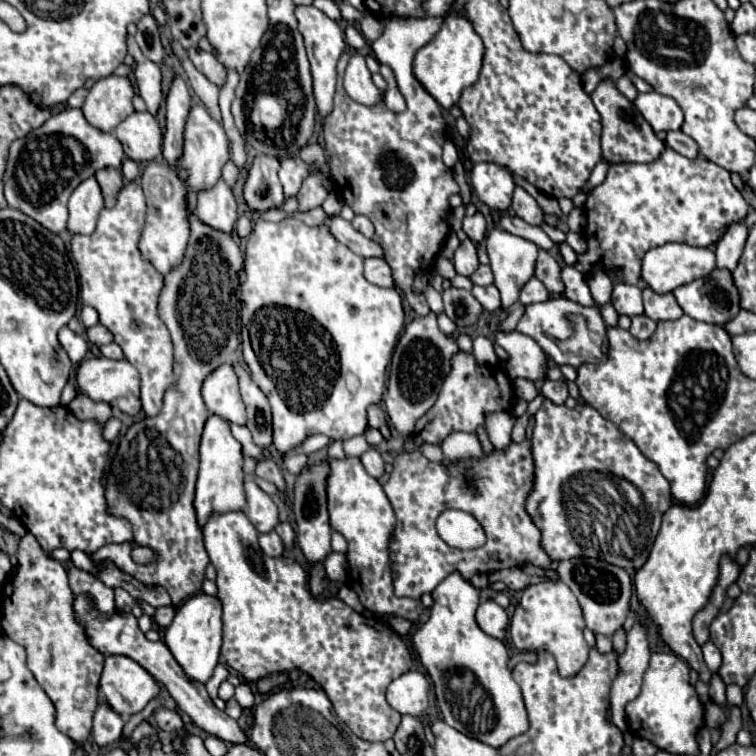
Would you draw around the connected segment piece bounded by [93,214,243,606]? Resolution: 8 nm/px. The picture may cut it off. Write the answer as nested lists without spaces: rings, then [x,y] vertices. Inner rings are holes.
[[[191,214],[191,240],[187,256],[175,272],[167,274],[159,296],[159,318],[171,332],[179,376],[175,386],[165,392],[161,412],[153,418],[135,422],[121,438],[105,484],[107,512],[111,516],[125,518],[131,524],[133,542],[153,548],[157,552],[157,560],[147,566],[135,564],[131,560],[131,540],[105,544],[93,554],[93,558],[107,558],[115,562],[147,586],[163,586],[169,592],[173,606],[181,606],[187,598],[201,590],[205,568],[209,564],[193,506],[199,468],[199,440],[203,424],[209,416],[201,398],[201,384],[219,364],[231,362],[239,346],[235,292],[241,268],[243,256],[235,238],[201,224],[197,216]]]

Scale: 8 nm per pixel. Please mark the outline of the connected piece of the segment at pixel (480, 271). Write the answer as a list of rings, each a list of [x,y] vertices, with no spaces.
[[[481,264],[469,278],[471,278],[471,282],[477,284],[477,286],[487,286],[487,284],[493,282],[493,272],[491,272],[489,266],[483,266],[483,264]]]

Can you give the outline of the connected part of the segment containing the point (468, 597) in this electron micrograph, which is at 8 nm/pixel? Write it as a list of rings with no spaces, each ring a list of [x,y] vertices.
[[[457,570],[451,572],[433,590],[429,620],[413,632],[411,642],[423,668],[433,680],[443,720],[455,730],[499,748],[507,740],[527,732],[529,720],[521,688],[511,678],[511,670],[507,666],[509,654],[505,644],[487,636],[475,620],[479,594],[481,592]]]

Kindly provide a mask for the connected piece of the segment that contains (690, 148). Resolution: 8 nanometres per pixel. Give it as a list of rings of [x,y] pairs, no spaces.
[[[681,130],[677,132],[667,132],[667,146],[671,146],[675,152],[683,154],[685,158],[697,158],[699,156],[699,146],[693,138],[685,136]]]

